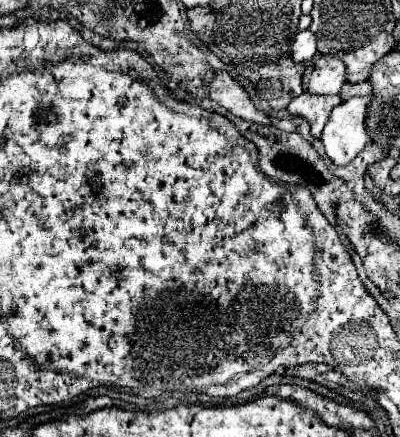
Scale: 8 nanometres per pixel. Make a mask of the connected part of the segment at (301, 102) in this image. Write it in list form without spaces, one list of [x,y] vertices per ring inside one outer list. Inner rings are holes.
[[[302,93],[300,97],[292,99],[288,105],[288,113],[302,117],[310,123],[310,133],[314,139],[320,137],[332,109],[340,103],[338,95],[328,95],[328,97],[320,97],[320,95],[310,95],[310,93]]]

